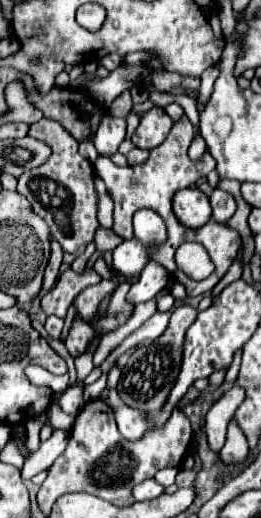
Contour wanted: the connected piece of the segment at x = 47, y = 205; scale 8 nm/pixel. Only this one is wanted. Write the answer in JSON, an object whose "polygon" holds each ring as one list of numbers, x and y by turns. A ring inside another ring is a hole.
{"polygon":[[41,118,39,122,31,124,29,136,47,142,53,148,53,154,43,166,19,176,17,192,23,194,31,202,33,212,49,224,51,236,61,244,61,248,73,254,81,244,89,244,95,236,95,230,99,228,97,192,93,188,93,164,77,152,79,142,55,120],[49,182,53,182,53,188,49,188]]}

